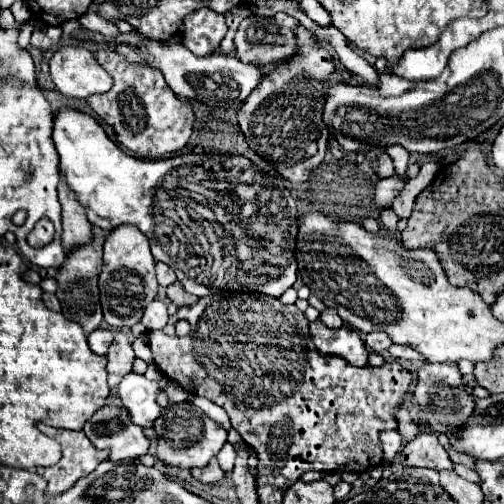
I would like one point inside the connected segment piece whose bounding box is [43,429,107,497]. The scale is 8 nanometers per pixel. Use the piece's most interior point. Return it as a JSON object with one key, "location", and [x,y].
{"location":[80,457]}

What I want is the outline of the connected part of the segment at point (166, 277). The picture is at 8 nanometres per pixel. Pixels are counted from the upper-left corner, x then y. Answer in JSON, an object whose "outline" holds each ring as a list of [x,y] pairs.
{"outline":[[[155,263],[155,273],[157,273],[159,285],[163,285],[163,287],[169,287],[171,283],[177,281],[175,271],[169,265],[165,265],[165,263]]]}

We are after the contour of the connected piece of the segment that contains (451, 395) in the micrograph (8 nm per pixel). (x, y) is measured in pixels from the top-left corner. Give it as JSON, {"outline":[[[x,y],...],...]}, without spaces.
{"outline":[[[423,363],[413,397],[419,401],[419,407],[429,413],[429,429],[435,433],[449,433],[453,431],[453,427],[461,427],[461,423],[465,423],[465,419],[469,419],[469,415],[473,413],[475,403],[475,397],[465,391],[461,373],[457,373],[455,363]]]}

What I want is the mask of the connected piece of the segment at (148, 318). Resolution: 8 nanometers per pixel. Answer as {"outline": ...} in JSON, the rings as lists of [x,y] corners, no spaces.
{"outline":[[[159,299],[151,301],[147,307],[145,307],[145,313],[143,313],[143,319],[141,323],[149,329],[149,331],[155,331],[155,329],[163,329],[167,325],[167,305]]]}

